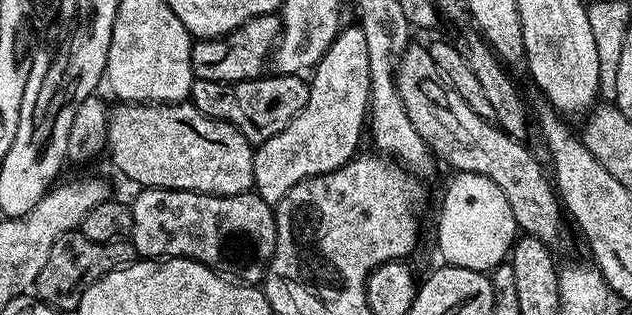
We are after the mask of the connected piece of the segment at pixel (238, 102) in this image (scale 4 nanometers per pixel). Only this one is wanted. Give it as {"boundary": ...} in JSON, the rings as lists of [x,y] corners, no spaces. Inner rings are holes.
{"boundary":[[[269,73],[264,77],[238,83],[194,78],[191,102],[207,117],[230,123],[250,143],[260,145],[275,137],[275,133],[282,131],[303,110],[308,96],[309,83],[302,76]]]}

